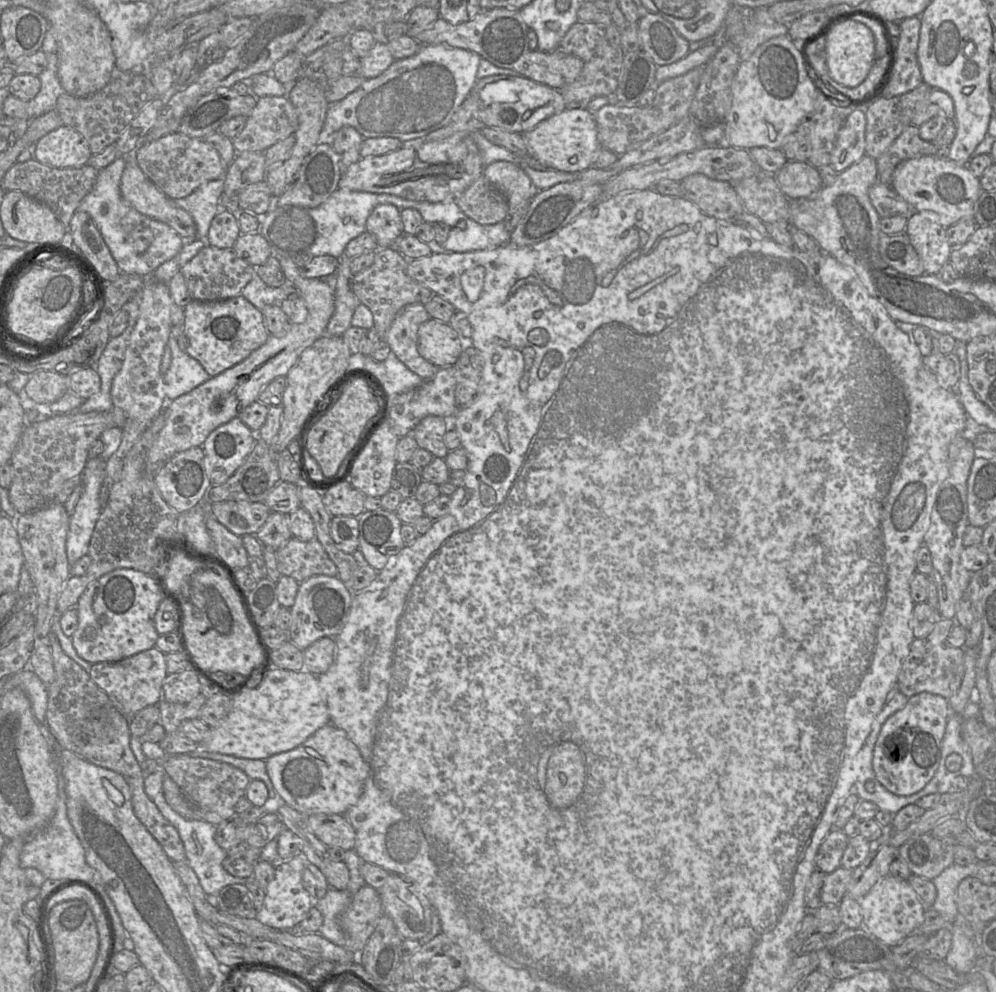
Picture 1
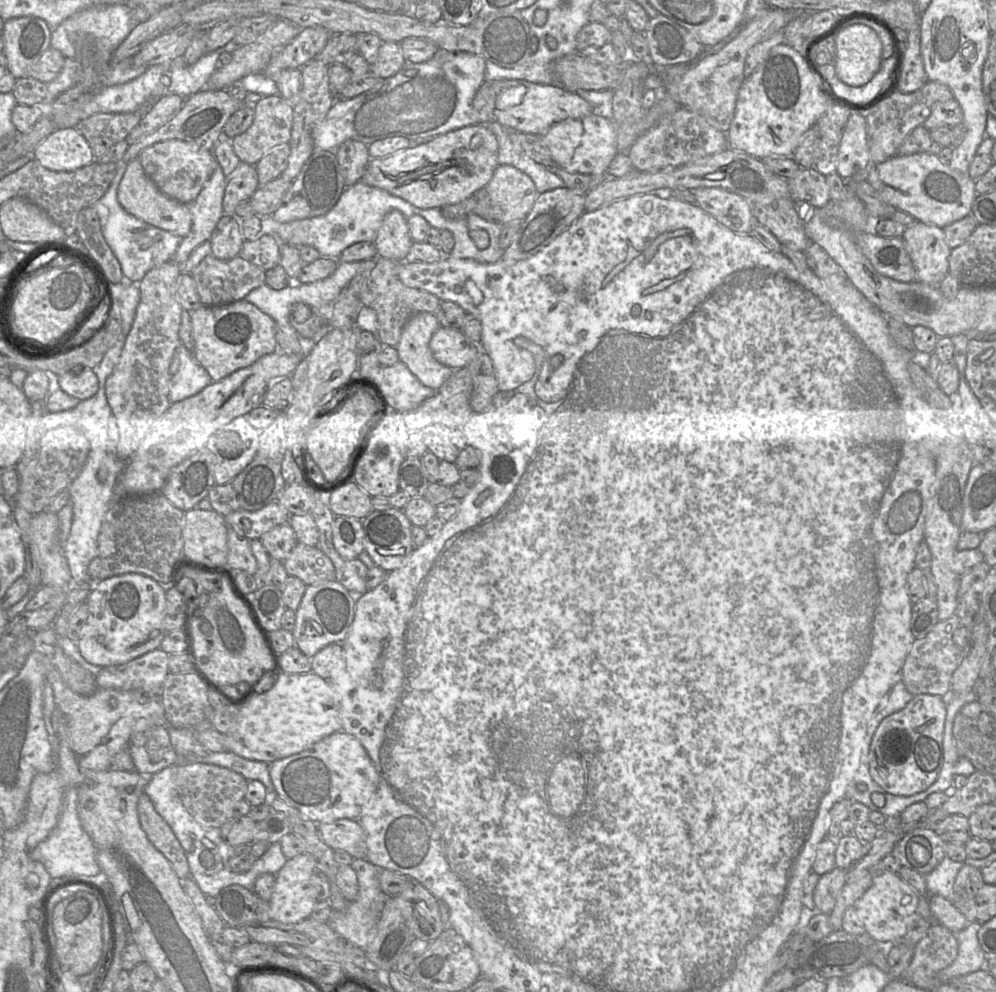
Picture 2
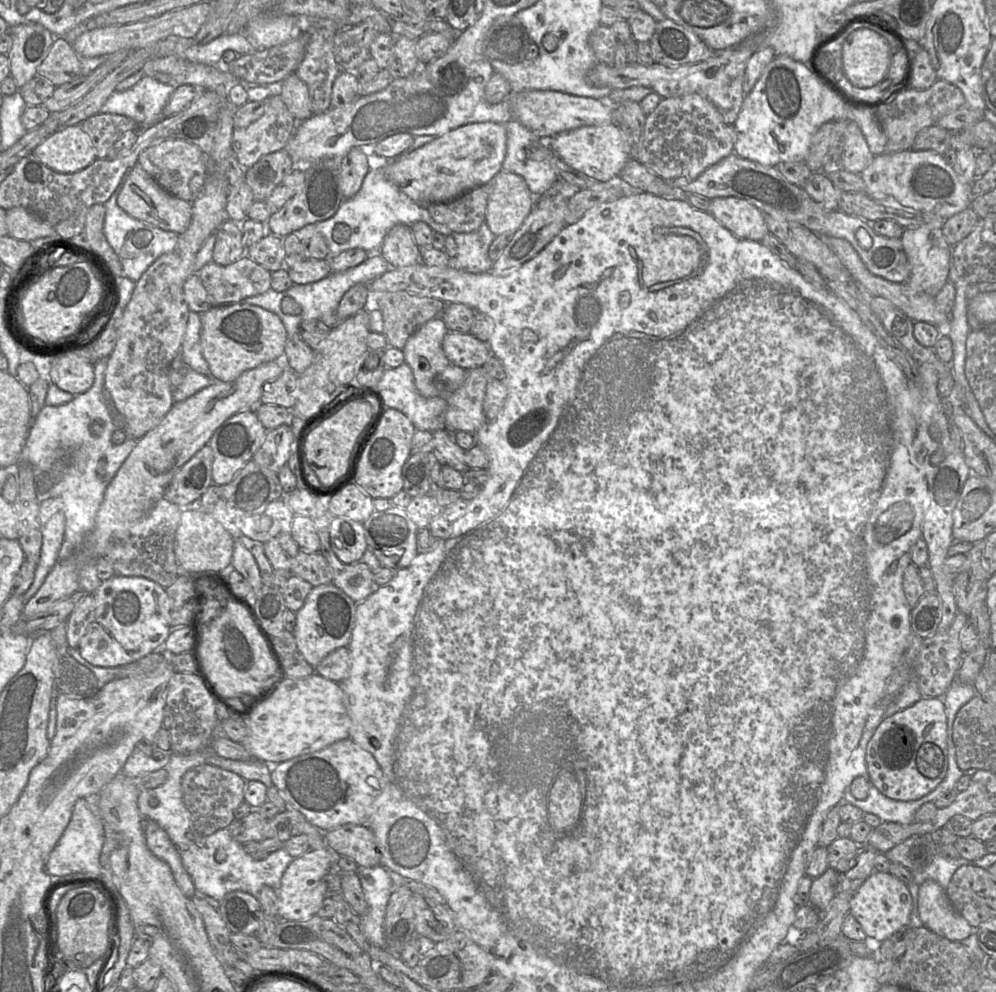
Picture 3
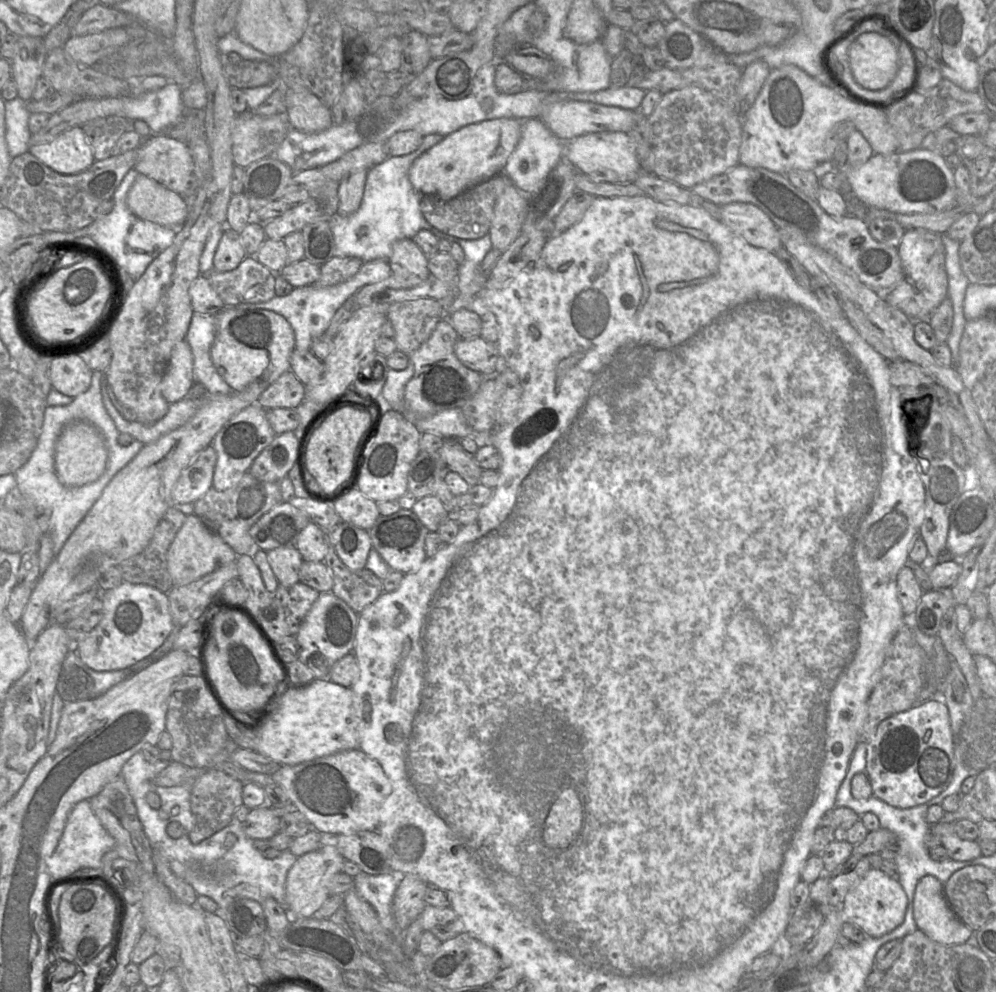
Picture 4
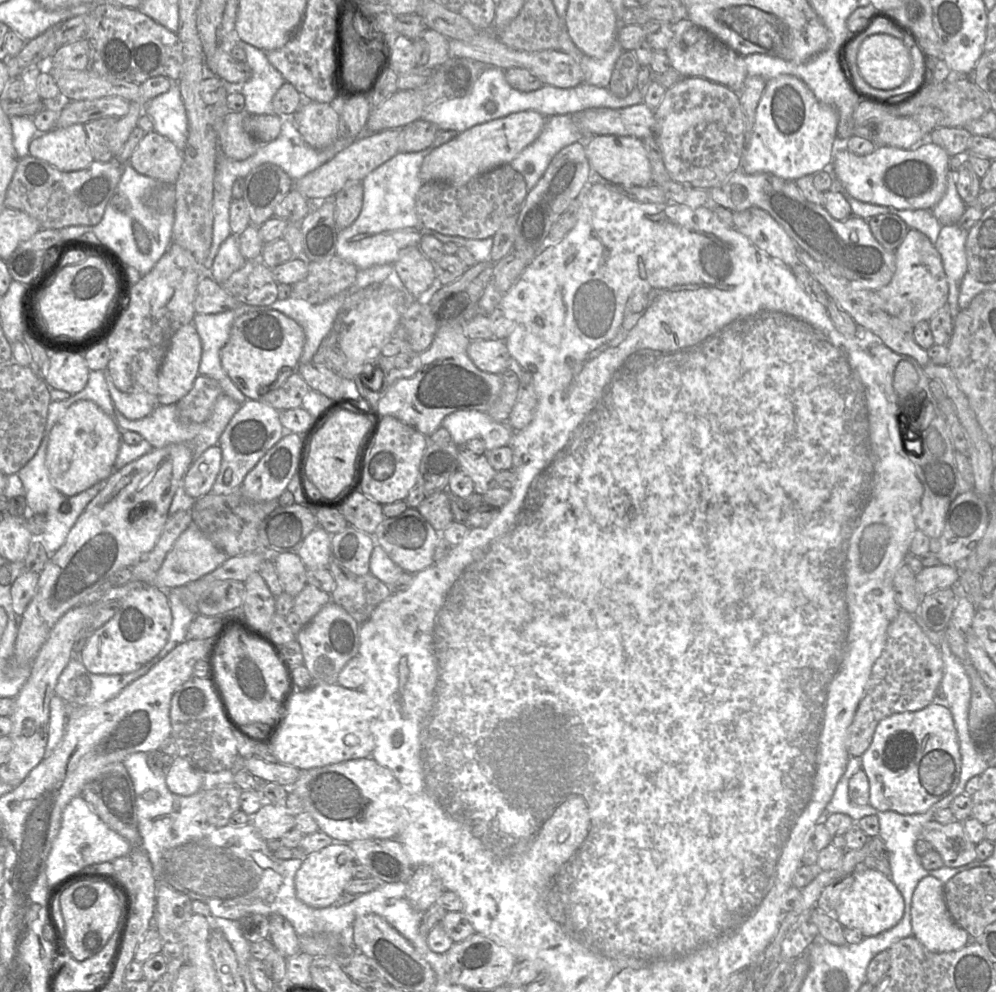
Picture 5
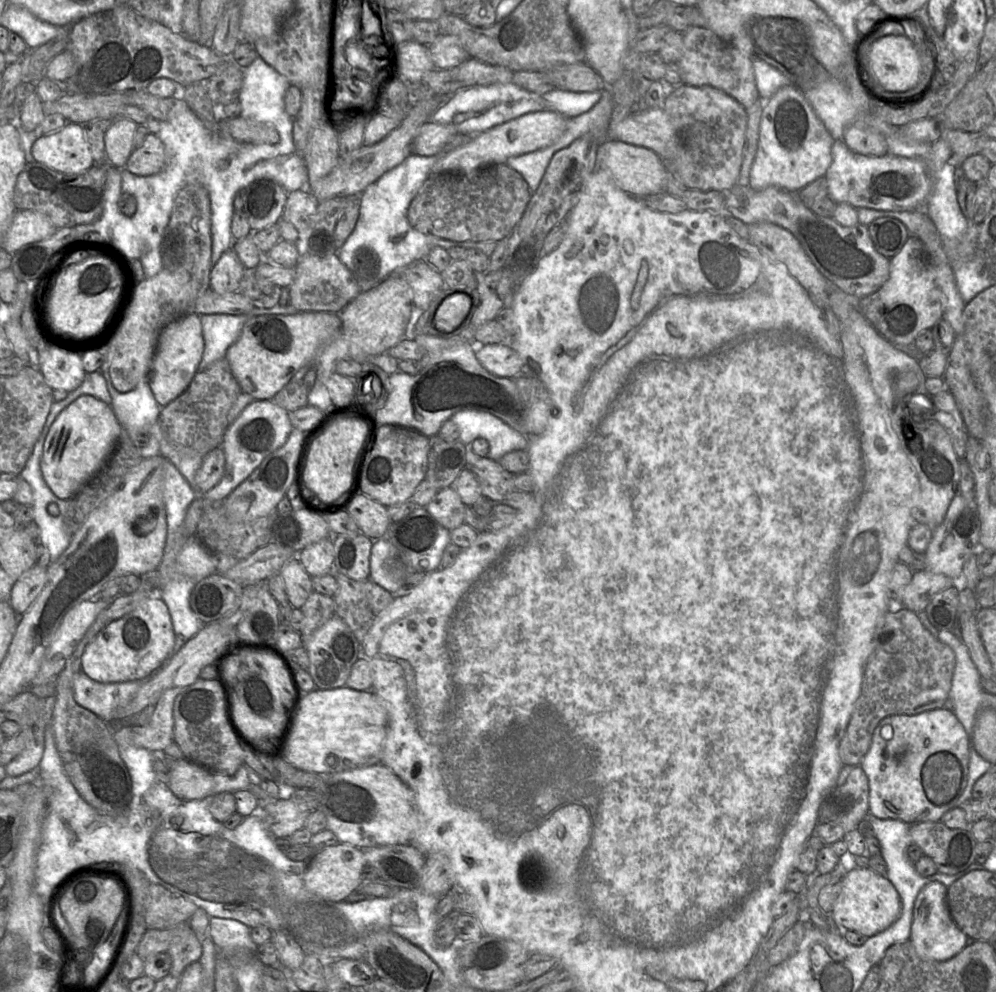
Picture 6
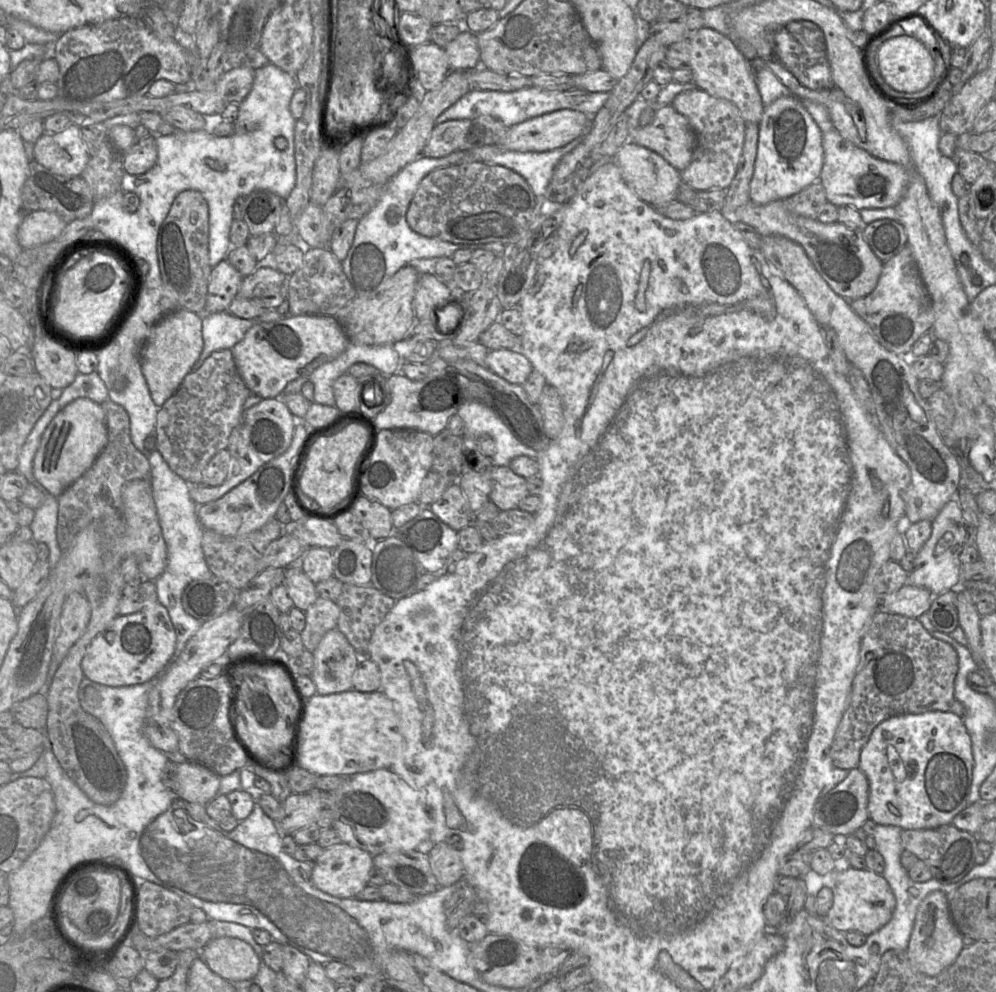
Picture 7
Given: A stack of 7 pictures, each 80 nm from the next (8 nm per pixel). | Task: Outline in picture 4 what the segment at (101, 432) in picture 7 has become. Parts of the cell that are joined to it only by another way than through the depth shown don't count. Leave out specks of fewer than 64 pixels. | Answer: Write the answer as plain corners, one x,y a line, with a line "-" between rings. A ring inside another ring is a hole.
75,421
68,424
55,445
55,470
61,483
68,487
82,486
96,481
105,471
108,451
103,437
91,424

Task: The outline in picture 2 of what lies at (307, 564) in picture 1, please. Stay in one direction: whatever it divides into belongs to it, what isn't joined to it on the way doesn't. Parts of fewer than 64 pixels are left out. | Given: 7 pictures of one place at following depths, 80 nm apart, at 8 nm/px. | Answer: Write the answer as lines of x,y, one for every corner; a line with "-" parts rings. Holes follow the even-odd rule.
298,543
283,561
285,570
306,585
335,580
335,567
318,546

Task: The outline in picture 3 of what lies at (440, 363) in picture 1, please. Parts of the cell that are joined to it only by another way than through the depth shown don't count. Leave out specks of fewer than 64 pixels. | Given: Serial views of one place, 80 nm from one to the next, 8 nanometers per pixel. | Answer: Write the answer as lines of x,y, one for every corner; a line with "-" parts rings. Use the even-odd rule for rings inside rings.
448,332
442,348
448,360
464,370
483,368
483,365
493,356
489,344
470,333

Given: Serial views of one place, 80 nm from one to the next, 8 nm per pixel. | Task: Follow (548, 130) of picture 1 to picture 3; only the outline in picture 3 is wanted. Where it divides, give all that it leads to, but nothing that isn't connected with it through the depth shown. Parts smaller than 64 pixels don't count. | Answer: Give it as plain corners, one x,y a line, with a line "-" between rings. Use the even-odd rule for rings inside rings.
615,123
582,126
573,130
562,132
551,138
542,138
548,140
548,145
566,164
572,168
585,173
601,182
607,182
617,177
630,158
630,149
626,143
620,128

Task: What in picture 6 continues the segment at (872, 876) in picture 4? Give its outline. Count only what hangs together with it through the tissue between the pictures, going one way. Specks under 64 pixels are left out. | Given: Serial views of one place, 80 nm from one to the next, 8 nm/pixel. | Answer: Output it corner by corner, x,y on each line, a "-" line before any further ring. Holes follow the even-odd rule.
851,868
841,878
841,891
831,916
842,930
853,930
871,937
892,925
900,916
901,909
900,896
887,877
870,868

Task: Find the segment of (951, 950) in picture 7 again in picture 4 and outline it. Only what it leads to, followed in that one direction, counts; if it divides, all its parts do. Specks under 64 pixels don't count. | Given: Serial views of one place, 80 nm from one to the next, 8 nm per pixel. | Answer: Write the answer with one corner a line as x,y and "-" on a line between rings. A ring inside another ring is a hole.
926,875
919,880
913,909
918,929
934,941
962,944
975,934
953,912
945,898
944,885
935,876

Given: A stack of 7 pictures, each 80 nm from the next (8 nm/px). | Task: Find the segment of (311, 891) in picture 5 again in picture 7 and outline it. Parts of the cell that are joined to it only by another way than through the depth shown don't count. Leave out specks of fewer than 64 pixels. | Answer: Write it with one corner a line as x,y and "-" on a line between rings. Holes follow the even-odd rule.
347,843
324,848
313,863
312,882
337,898
355,898
367,885
374,867
373,856

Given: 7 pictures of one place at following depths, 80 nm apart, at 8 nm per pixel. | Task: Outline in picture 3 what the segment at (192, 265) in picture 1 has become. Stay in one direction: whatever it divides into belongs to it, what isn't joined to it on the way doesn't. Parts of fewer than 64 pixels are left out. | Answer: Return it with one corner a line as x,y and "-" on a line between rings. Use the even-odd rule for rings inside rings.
247,255
229,265
210,261
197,275
212,298
213,307
238,303
271,289
271,272

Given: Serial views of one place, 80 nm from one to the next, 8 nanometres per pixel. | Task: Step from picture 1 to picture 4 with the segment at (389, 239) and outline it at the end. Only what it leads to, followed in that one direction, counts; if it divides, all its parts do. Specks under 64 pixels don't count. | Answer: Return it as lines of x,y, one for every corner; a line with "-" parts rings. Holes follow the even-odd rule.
403,238
394,242
387,259
392,274
403,277
429,277
428,257
414,242
413,238

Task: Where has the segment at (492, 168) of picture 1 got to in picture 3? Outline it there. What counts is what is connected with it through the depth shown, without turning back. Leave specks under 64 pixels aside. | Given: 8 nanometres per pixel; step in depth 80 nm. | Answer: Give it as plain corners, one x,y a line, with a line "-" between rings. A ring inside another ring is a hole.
504,169
490,182
492,182
492,189
488,197
485,222
495,236
504,233
514,234
532,210
536,197
530,192
522,176

